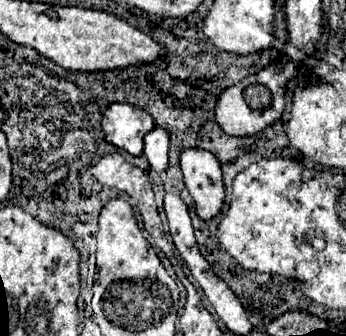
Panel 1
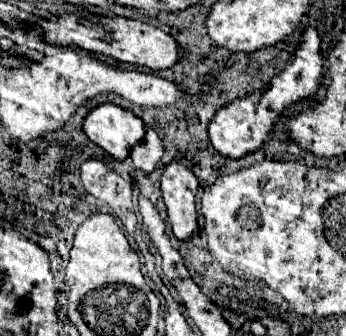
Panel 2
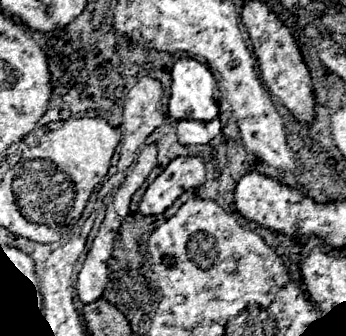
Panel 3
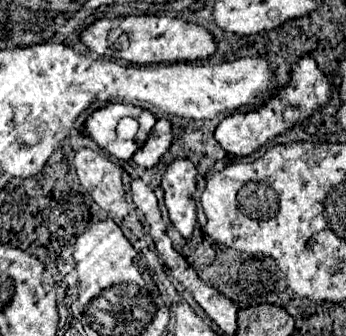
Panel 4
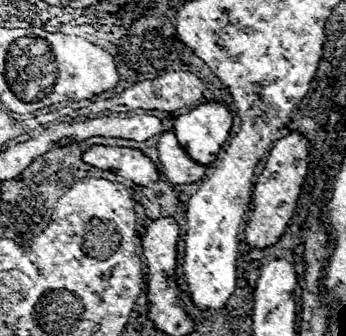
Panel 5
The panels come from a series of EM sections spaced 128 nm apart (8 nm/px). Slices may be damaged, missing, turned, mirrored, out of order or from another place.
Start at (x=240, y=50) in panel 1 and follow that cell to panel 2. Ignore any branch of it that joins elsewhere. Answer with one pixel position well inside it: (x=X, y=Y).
(x=261, y=17)

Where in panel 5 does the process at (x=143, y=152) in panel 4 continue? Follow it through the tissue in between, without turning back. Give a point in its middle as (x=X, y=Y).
(x=179, y=169)

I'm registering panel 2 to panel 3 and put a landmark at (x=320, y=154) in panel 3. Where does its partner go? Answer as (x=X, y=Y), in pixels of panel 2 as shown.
(x=244, y=66)

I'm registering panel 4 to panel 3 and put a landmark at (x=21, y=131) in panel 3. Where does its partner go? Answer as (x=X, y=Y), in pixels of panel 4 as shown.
(x=52, y=293)

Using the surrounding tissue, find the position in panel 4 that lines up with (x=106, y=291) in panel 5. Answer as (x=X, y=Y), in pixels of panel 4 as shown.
(x=312, y=174)

